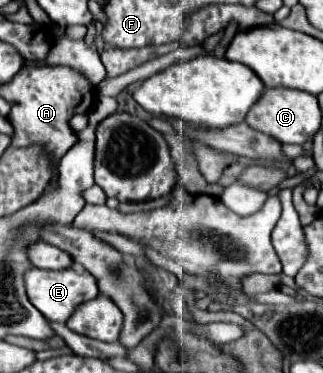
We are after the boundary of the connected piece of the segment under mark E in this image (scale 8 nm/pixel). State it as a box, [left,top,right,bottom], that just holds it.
[25,267,99,323]

